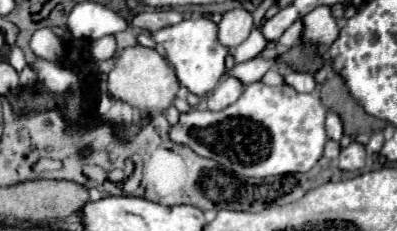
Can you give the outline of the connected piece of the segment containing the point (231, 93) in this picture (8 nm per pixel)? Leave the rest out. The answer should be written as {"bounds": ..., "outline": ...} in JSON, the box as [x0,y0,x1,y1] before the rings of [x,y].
{"bounds":[207,77,243,111],"outline":[[[227,77],[223,79],[207,97],[207,109],[209,111],[221,111],[225,107],[229,107],[231,103],[235,103],[239,99],[243,91],[243,85],[239,83],[239,79],[235,77]]]}

